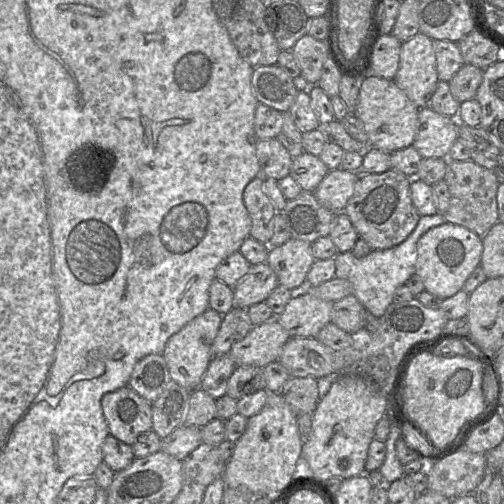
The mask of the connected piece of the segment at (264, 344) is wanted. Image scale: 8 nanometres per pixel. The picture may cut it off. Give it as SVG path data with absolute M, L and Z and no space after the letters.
M274 317L253 326L244 339L233 342L229 354L237 366L264 367L278 361L290 338L289 333Z

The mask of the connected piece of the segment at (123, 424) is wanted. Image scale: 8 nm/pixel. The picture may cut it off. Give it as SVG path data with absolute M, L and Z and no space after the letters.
M129 385L106 393L101 400L110 435L132 446L138 436L152 430L152 404Z

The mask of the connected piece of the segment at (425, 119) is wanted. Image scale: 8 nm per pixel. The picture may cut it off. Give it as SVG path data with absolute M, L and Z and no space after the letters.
M429 106L421 108L412 146L422 158L447 159L450 148L459 138L459 124L457 118L441 115Z

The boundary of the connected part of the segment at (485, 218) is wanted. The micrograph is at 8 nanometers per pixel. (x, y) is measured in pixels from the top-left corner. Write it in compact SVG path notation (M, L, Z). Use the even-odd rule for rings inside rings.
M471 159L448 160L444 181L450 193L449 208L445 213L441 213L446 222L461 225L478 236L484 236L499 221L497 190L500 180L495 171L484 168Z

